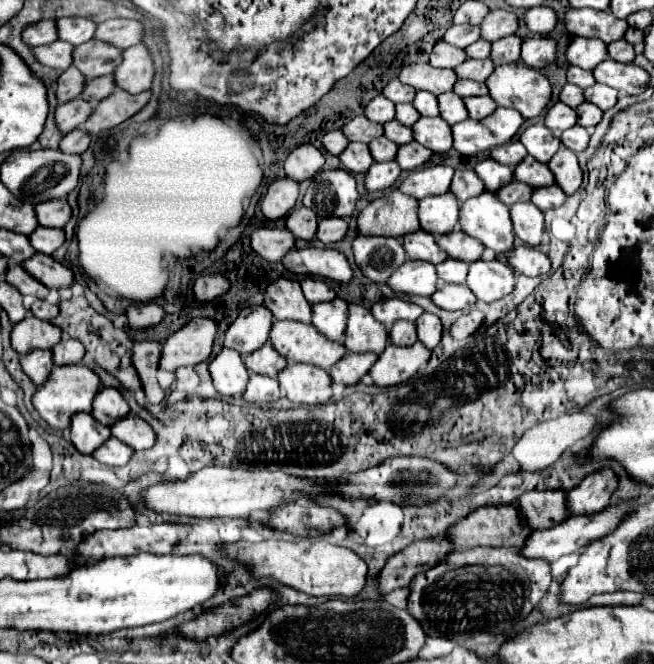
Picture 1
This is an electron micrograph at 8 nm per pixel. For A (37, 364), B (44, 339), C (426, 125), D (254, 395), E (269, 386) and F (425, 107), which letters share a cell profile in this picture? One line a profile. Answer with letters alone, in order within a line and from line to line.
A
B
C
D E
F

